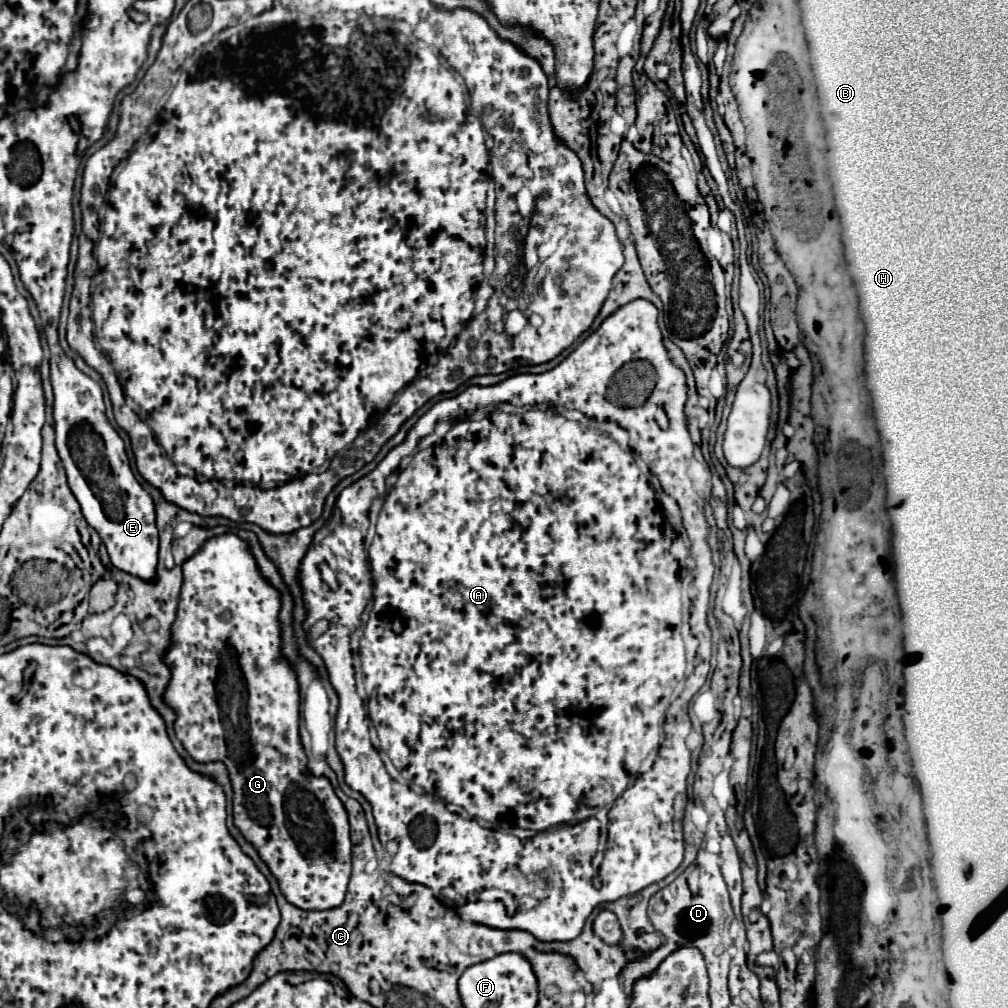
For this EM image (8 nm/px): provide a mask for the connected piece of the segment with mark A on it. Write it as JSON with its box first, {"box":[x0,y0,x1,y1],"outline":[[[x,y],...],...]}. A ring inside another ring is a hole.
{"box":[299,298,715,942],"outline":[[[639,298],[639,300],[635,300],[635,302],[629,302],[629,304],[627,304],[627,306],[621,306],[621,308],[619,308],[619,310],[615,310],[615,314],[609,314],[609,316],[607,316],[607,318],[605,318],[605,320],[603,320],[603,322],[601,322],[601,326],[599,326],[599,328],[597,328],[597,330],[595,330],[595,332],[593,332],[593,334],[591,334],[591,336],[589,336],[589,338],[585,338],[585,340],[583,340],[583,342],[581,342],[581,344],[579,344],[579,346],[577,346],[577,348],[575,348],[575,350],[573,350],[573,352],[571,352],[571,354],[569,354],[569,356],[567,356],[567,358],[565,358],[565,360],[563,360],[563,362],[561,362],[561,364],[557,364],[557,366],[555,366],[555,368],[553,368],[553,370],[549,370],[549,372],[543,372],[543,374],[517,374],[517,376],[511,376],[511,378],[507,378],[507,380],[503,380],[503,382],[501,382],[501,384],[493,384],[493,386],[469,386],[469,388],[467,388],[467,390],[463,390],[463,392],[461,392],[461,394],[457,394],[457,396],[453,396],[453,398],[445,398],[445,400],[441,400],[441,402],[439,402],[439,404],[435,404],[435,406],[433,406],[433,408],[431,408],[431,410],[429,410],[429,412],[427,412],[427,414],[423,414],[423,416],[421,416],[421,418],[419,418],[419,420],[417,420],[417,424],[415,424],[415,426],[413,426],[413,428],[411,428],[411,430],[409,430],[409,434],[407,434],[407,438],[405,438],[405,440],[403,440],[403,442],[401,442],[401,444],[399,444],[399,446],[397,446],[397,448],[393,448],[393,449],[392,449],[392,450],[391,450],[391,451],[390,451],[390,452],[389,452],[389,453],[388,453],[388,454],[387,454],[387,455],[386,455],[386,457],[385,457],[385,458],[384,458],[384,459],[383,459],[383,460],[382,460],[382,461],[381,461],[381,462],[380,462],[380,463],[379,463],[379,465],[378,465],[378,466],[377,466],[377,467],[376,467],[376,468],[375,468],[375,469],[374,469],[374,470],[373,470],[373,471],[372,471],[372,472],[370,472],[370,473],[368,473],[368,474],[367,474],[367,475],[365,475],[365,476],[364,476],[364,477],[362,477],[362,478],[361,478],[361,479],[359,479],[359,480],[358,480],[358,481],[356,481],[356,482],[354,482],[354,483],[353,483],[353,484],[351,484],[351,485],[350,485],[350,486],[348,486],[348,487],[346,487],[346,488],[345,488],[345,489],[344,489],[344,490],[342,490],[342,492],[341,492],[341,493],[340,493],[340,495],[339,495],[339,496],[338,496],[338,498],[337,498],[337,501],[336,501],[336,504],[335,504],[335,506],[336,506],[336,508],[337,508],[337,509],[339,509],[339,511],[340,511],[340,512],[341,512],[341,514],[342,514],[342,521],[341,521],[341,523],[340,523],[340,524],[339,524],[339,525],[338,525],[338,526],[337,526],[337,527],[336,527],[336,528],[335,528],[335,529],[334,529],[334,530],[332,530],[332,531],[329,531],[329,530],[328,530],[328,529],[327,529],[327,528],[322,528],[322,529],[320,529],[320,530],[319,530],[319,532],[317,532],[317,534],[315,534],[315,540],[313,540],[313,544],[311,544],[311,546],[309,546],[309,550],[307,550],[307,554],[305,554],[305,556],[303,556],[303,562],[301,562],[301,566],[299,566],[299,584],[301,584],[301,586],[303,586],[303,602],[305,602],[305,610],[307,610],[307,616],[305,616],[305,622],[303,622],[303,628],[305,628],[305,630],[307,630],[307,636],[309,636],[309,644],[311,644],[311,648],[313,648],[313,650],[315,650],[315,652],[317,652],[317,654],[319,654],[319,656],[321,656],[321,658],[323,658],[323,660],[325,660],[325,668],[327,668],[327,672],[329,672],[329,682],[331,682],[331,684],[333,684],[333,688],[335,688],[335,692],[337,692],[337,696],[339,696],[339,710],[337,710],[337,726],[335,726],[335,734],[337,734],[337,740],[335,740],[335,748],[337,748],[337,752],[339,752],[339,756],[341,756],[341,762],[343,762],[343,766],[345,766],[345,782],[347,782],[347,784],[349,784],[349,786],[351,786],[351,790],[357,790],[357,792],[361,792],[361,794],[363,794],[363,796],[365,796],[365,800],[367,800],[367,802],[369,802],[369,804],[371,804],[371,808],[373,808],[373,816],[375,816],[375,824],[377,824],[377,828],[379,828],[379,840],[381,840],[381,844],[383,844],[383,852],[385,852],[385,862],[387,862],[387,864],[389,864],[389,870],[391,870],[391,872],[393,872],[393,874],[395,874],[395,876],[399,876],[399,878],[401,878],[401,880],[405,880],[405,882],[409,882],[409,884],[423,884],[423,886],[427,886],[427,888],[431,888],[431,890],[435,890],[435,894],[439,894],[439,896],[441,896],[441,898],[443,898],[443,894],[441,894],[441,890],[443,890],[443,886],[451,886],[451,888],[453,888],[453,890],[455,890],[455,892],[457,892],[457,894],[459,894],[459,896],[461,896],[461,898],[463,898],[463,900],[461,900],[461,902],[463,902],[463,904],[457,904],[457,906],[455,906],[455,912],[457,912],[457,914],[459,914],[459,918],[461,918],[461,920],[465,920],[465,922],[473,922],[473,924],[483,924],[483,926],[489,926],[489,928],[497,928],[497,930],[525,930],[525,932],[531,932],[531,934],[533,934],[533,936],[535,936],[535,938],[537,938],[537,940],[541,940],[541,942],[569,942],[569,940],[575,940],[575,938],[577,938],[577,936],[579,936],[579,934],[581,934],[581,930],[583,930],[583,924],[585,924],[585,920],[587,920],[587,916],[589,916],[589,914],[591,914],[591,912],[593,912],[593,908],[597,908],[597,906],[599,906],[599,904],[603,904],[603,902],[613,902],[613,900],[619,900],[619,898],[623,898],[623,896],[631,896],[631,894],[637,894],[637,892],[641,892],[641,890],[643,890],[643,888],[647,888],[647,886],[649,886],[649,884],[655,884],[655,882],[659,882],[659,880],[663,880],[663,878],[665,878],[665,876],[669,876],[669,874],[671,874],[671,872],[673,872],[673,870],[677,870],[677,868],[679,868],[679,864],[681,864],[681,862],[683,862],[683,848],[685,848],[685,846],[683,846],[683,830],[681,830],[681,822],[683,822],[683,814],[685,814],[685,806],[687,806],[687,776],[689,776],[689,772],[691,772],[691,752],[689,752],[689,748],[687,748],[687,744],[685,744],[685,740],[687,740],[687,736],[689,736],[689,732],[691,732],[691,720],[689,720],[689,714],[687,714],[687,704],[689,704],[689,700],[691,700],[691,698],[693,698],[693,696],[695,696],[695,694],[697,694],[697,692],[699,692],[699,690],[701,690],[701,686],[703,686],[703,684],[705,684],[705,680],[707,680],[707,674],[709,674],[709,668],[711,668],[711,662],[709,662],[709,660],[711,660],[711,628],[709,628],[709,624],[707,624],[707,612],[709,612],[709,586],[711,586],[711,580],[713,580],[713,572],[715,572],[715,566],[713,566],[713,560],[711,560],[711,552],[709,552],[709,546],[707,546],[707,522],[705,522],[705,514],[703,514],[703,504],[705,504],[705,498],[703,498],[703,496],[699,496],[699,494],[697,494],[697,492],[695,492],[695,488],[693,488],[693,482],[691,482],[691,480],[689,480],[689,476],[687,476],[687,468],[689,468],[689,462],[691,462],[691,458],[693,458],[693,442],[691,442],[691,436],[689,436],[689,430],[687,430],[687,414],[685,414],[685,402],[687,402],[687,382],[685,382],[685,372],[683,372],[683,370],[681,370],[681,368],[677,368],[677,366],[675,366],[675,364],[673,364],[673,362],[671,362],[671,358],[669,358],[669,352],[667,352],[667,348],[665,348],[665,344],[663,344],[663,336],[661,336],[661,330],[659,330],[659,324],[657,324],[657,314],[659,314],[659,310],[657,310],[657,308],[655,308],[655,306],[653,306],[653,302],[647,302],[647,300],[643,300],[643,298]],[[657,386],[659,386],[659,394],[653,394],[653,390],[655,390],[655,388],[657,388]],[[553,402],[561,402],[561,404],[563,404],[563,406],[565,406],[565,408],[571,408],[571,410],[581,410],[581,411],[579,411],[579,417],[573,417],[573,419],[572,419],[572,420],[568,420],[568,419],[567,419],[567,418],[563,418],[563,416],[561,416],[561,414],[559,414],[559,412],[555,412],[555,410],[553,410],[553,408],[543,408],[543,406],[549,406],[549,404],[553,404]],[[477,408],[489,408],[489,410],[491,410],[491,408],[493,408],[493,410],[491,410],[491,412],[489,412],[489,414],[485,414],[485,418],[483,418],[483,420],[469,420],[469,418],[467,418],[467,416],[469,416],[469,414],[471,414],[471,412],[473,412],[473,410],[477,410]],[[437,422],[453,422],[453,426],[451,426],[451,428],[449,428],[449,432],[447,432],[447,434],[445,434],[445,438],[443,438],[443,440],[441,440],[441,446],[439,446],[439,444],[433,444],[433,446],[427,446],[427,448],[423,448],[423,450],[419,450],[419,452],[417,452],[417,454],[414,454],[414,453],[415,453],[415,448],[417,448],[417,444],[419,444],[419,442],[421,442],[421,438],[425,438],[425,436],[427,436],[427,434],[431,434],[431,432],[433,432],[433,430],[435,430],[435,424],[437,424]],[[410,455],[413,455],[413,458],[411,458],[411,462],[409,462],[409,466],[407,466],[407,468],[405,468],[405,470],[401,470],[401,472],[399,472],[399,476],[397,476],[397,482],[395,482],[395,484],[393,484],[393,488],[391,488],[391,492],[389,492],[389,494],[387,494],[387,498],[385,498],[385,504],[384,504],[384,498],[383,498],[383,497],[382,497],[382,496],[378,496],[378,495],[379,495],[379,491],[380,491],[380,490],[379,490],[379,489],[378,489],[378,488],[377,488],[377,485],[375,485],[375,483],[386,483],[386,479],[387,479],[387,477],[388,477],[388,475],[390,475],[390,474],[395,474],[395,473],[396,473],[396,472],[397,472],[397,471],[398,471],[398,469],[399,469],[399,464],[400,464],[400,462],[401,462],[401,458],[403,458],[403,456],[404,456],[404,457],[406,457],[406,456],[410,456]],[[652,473],[653,473],[653,474],[655,474],[655,476],[657,476],[657,478],[659,478],[659,480],[661,480],[661,484],[665,484],[665,486],[669,486],[669,496],[671,496],[671,498],[675,498],[675,500],[677,500],[677,504],[679,504],[679,508],[681,508],[681,516],[683,516],[683,526],[685,526],[685,524],[687,524],[687,528],[689,528],[689,532],[691,532],[691,536],[689,536],[689,540],[691,540],[691,544],[685,544],[685,542],[683,542],[683,540],[681,540],[681,536],[679,536],[679,534],[677,534],[677,532],[675,532],[675,530],[673,530],[673,528],[671,528],[671,526],[669,526],[669,524],[667,524],[667,522],[665,522],[665,520],[663,520],[663,508],[661,508],[661,502],[659,502],[659,500],[657,500],[657,496],[655,496],[655,490],[653,490],[653,488],[651,488],[651,486],[650,486],[650,482],[649,482],[649,478],[650,478],[650,476],[651,476],[651,474],[652,474]],[[364,538],[365,538],[365,543],[366,543],[366,545],[367,545],[367,546],[369,546],[369,545],[370,545],[370,544],[371,544],[371,546],[369,546],[369,548],[367,548],[367,554],[369,554],[369,560],[371,560],[371,570],[369,570],[369,562],[367,562],[367,554],[365,554],[365,547],[364,547]],[[323,562],[325,562],[325,564],[329,564],[329,566],[331,566],[331,568],[335,568],[335,576],[337,576],[337,584],[339,584],[339,586],[337,586],[337,590],[331,590],[331,586],[329,586],[329,584],[327,584],[327,582],[325,582],[325,580],[323,580],[323,578],[321,578],[321,570],[319,570],[319,564],[323,564]],[[371,586],[373,586],[373,608],[371,608],[371,614],[369,614],[369,622],[367,622],[367,624],[365,624],[365,632],[363,632],[363,636],[361,636],[361,640],[359,640],[359,658],[361,658],[361,668],[363,668],[363,674],[365,674],[365,690],[367,690],[367,696],[369,696],[369,702],[367,702],[367,706],[369,706],[369,718],[371,718],[371,722],[373,722],[373,726],[375,726],[375,728],[377,728],[377,734],[379,734],[379,742],[381,742],[381,750],[383,750],[383,752],[385,752],[385,754],[387,754],[387,756],[389,756],[389,758],[391,758],[391,762],[393,762],[393,766],[395,766],[395,768],[397,768],[397,770],[399,770],[399,772],[401,772],[401,776],[403,776],[403,778],[405,778],[405,780],[406,780],[406,781],[405,781],[405,780],[404,780],[404,779],[403,779],[403,780],[401,780],[401,778],[389,778],[389,774],[387,774],[387,770],[385,770],[385,766],[383,766],[383,762],[381,762],[381,758],[379,758],[379,752],[377,752],[377,750],[375,750],[375,748],[373,748],[373,746],[371,746],[371,740],[369,740],[369,718],[367,718],[367,712],[365,712],[365,706],[363,706],[363,702],[361,702],[361,698],[359,698],[359,696],[357,696],[357,690],[355,690],[355,676],[353,676],[353,656],[351,656],[351,646],[349,646],[349,634],[351,634],[351,632],[353,632],[353,630],[355,630],[355,628],[357,628],[357,626],[359,626],[359,624],[361,624],[361,612],[363,612],[363,608],[365,608],[365,604],[367,604],[367,602],[369,602],[369,600],[371,600]],[[313,632],[315,632],[315,634],[317,634],[317,636],[315,636],[315,638],[311,638],[311,634],[313,634]],[[409,780],[411,780],[411,782],[413,782],[413,784],[417,784],[417,786],[421,786],[421,788],[423,788],[423,790],[425,790],[425,794],[415,794],[415,792],[413,792],[413,790],[411,790],[411,788],[409,788]],[[611,802],[615,802],[615,806],[613,806],[613,808],[611,808],[611,810],[609,810],[609,838],[607,838],[607,848],[605,848],[605,860],[603,860],[603,864],[601,864],[601,866],[599,866],[599,868],[593,868],[593,856],[595,856],[595,852],[597,852],[597,848],[595,848],[595,846],[597,846],[597,842],[595,842],[595,844],[593,844],[593,842],[589,842],[589,840],[575,840],[575,842],[573,842],[573,838],[575,838],[575,834],[571,834],[571,830],[565,830],[565,834],[561,834],[561,830],[557,830],[557,828],[553,828],[553,826],[561,826],[561,824],[571,824],[571,822],[581,822],[581,810],[593,810],[593,808],[603,808],[603,806],[609,806],[609,804],[611,804]],[[447,804],[457,804],[457,806],[461,806],[461,808],[465,808],[465,810],[467,810],[467,812],[469,812],[469,814],[475,814],[475,818],[483,818],[483,820],[487,820],[487,822],[493,822],[493,824],[495,824],[495,822],[499,822],[499,820],[511,820],[511,824],[513,824],[513,826],[517,826],[517,828],[524,828],[524,829],[531,829],[531,830],[535,830],[535,831],[536,831],[536,832],[539,832],[539,831],[543,831],[543,830],[545,830],[545,832],[543,832],[543,834],[541,834],[541,832],[539,832],[539,834],[537,834],[537,836],[533,836],[533,838],[529,838],[529,840],[519,840],[519,838],[517,838],[517,836],[513,836],[513,834],[501,834],[501,832],[497,832],[497,830],[487,830],[487,828],[481,828],[481,826],[479,826],[479,824],[477,824],[477,822],[475,822],[475,820],[463,820],[463,818],[461,818],[461,816],[457,816],[457,814],[453,814],[453,812],[449,812],[449,810],[447,810]],[[491,888],[493,888],[493,890],[497,890],[497,894],[499,894],[499,898],[493,898],[493,900],[491,900],[491,898],[489,898],[489,890],[491,890]]]}

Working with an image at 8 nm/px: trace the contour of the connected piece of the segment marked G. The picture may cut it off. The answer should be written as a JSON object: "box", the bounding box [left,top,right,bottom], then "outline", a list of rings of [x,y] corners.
{"box":[165,534,351,910],"outline":[[[223,534],[217,538],[211,538],[205,542],[205,546],[183,564],[183,588],[181,588],[181,602],[177,608],[177,620],[173,624],[173,646],[165,654],[165,662],[171,668],[171,682],[165,692],[167,704],[177,712],[175,720],[175,734],[185,746],[185,750],[197,760],[197,762],[213,762],[221,760],[227,764],[231,784],[233,784],[233,822],[235,826],[243,832],[245,840],[251,842],[259,856],[267,862],[271,874],[277,878],[279,888],[283,896],[297,908],[301,910],[329,910],[337,908],[343,904],[349,876],[351,876],[351,840],[349,840],[349,822],[347,822],[347,812],[341,804],[341,800],[335,796],[333,786],[329,784],[327,778],[315,778],[307,772],[307,756],[303,752],[301,740],[299,740],[299,692],[297,692],[297,678],[295,672],[289,668],[285,660],[279,660],[281,652],[281,628],[279,628],[279,592],[259,574],[257,564],[249,552],[249,546],[237,538],[235,534]]]}

